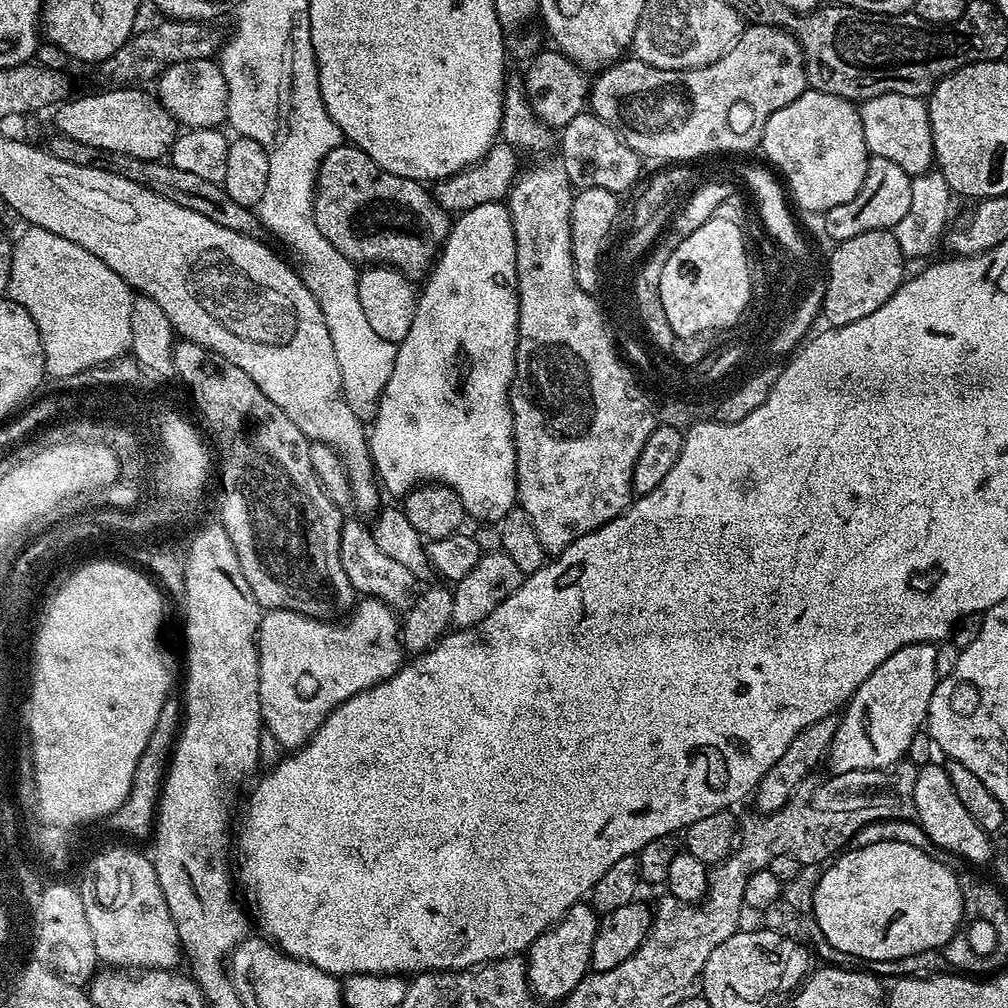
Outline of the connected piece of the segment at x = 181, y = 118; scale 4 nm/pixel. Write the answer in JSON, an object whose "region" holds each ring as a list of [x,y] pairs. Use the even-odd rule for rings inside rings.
{"region":[[[215,59],[174,62],[159,73],[155,95],[176,119],[177,125],[190,128],[220,128],[228,118],[228,87]]]}

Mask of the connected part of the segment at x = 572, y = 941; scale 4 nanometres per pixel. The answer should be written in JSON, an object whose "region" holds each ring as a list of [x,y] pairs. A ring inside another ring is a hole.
{"region":[[[591,903],[575,904],[564,919],[556,921],[551,928],[528,947],[526,953],[526,967],[528,969],[528,986],[532,995],[541,1002],[557,1000],[563,1002],[568,995],[582,982],[582,978],[590,971],[592,961],[592,946],[594,934],[600,925],[600,916]]]}

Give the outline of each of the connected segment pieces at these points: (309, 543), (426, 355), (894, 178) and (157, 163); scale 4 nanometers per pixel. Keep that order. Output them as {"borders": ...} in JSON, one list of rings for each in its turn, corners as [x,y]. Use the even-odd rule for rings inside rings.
{"borders":[[[[181,339],[172,352],[171,367],[188,387],[204,419],[203,427],[220,436],[220,452],[224,455],[224,469],[220,472],[224,479],[224,501],[220,504],[218,520],[238,554],[238,566],[242,566],[242,574],[246,574],[246,582],[250,582],[250,590],[261,609],[289,608],[316,620],[332,620],[339,617],[336,616],[339,612],[347,613],[353,607],[354,593],[338,558],[341,509],[315,480],[308,437],[258,390],[250,374],[238,370],[238,366],[217,352],[209,352],[193,340]]],[[[486,202],[482,206],[474,206],[470,210],[459,213],[451,221],[448,229],[448,236],[444,239],[440,246],[440,251],[430,269],[427,273],[426,279],[423,281],[424,289],[419,289],[416,297],[416,313],[414,314],[414,322],[410,322],[410,334],[406,334],[406,338],[399,344],[396,350],[396,361],[394,362],[394,370],[390,374],[390,378],[386,382],[384,392],[380,395],[380,405],[376,407],[374,415],[370,420],[370,431],[368,432],[368,449],[372,454],[372,466],[378,477],[379,483],[382,485],[383,491],[388,492],[396,498],[403,498],[406,493],[412,491],[413,488],[425,483],[435,482],[437,484],[444,484],[447,488],[452,488],[454,494],[458,494],[458,498],[462,502],[465,513],[469,517],[472,516],[476,520],[489,520],[495,522],[502,518],[502,514],[506,514],[517,503],[516,498],[516,443],[512,440],[512,408],[508,405],[508,390],[512,386],[512,379],[514,378],[514,370],[516,369],[516,343],[518,342],[518,294],[516,293],[516,243],[514,242],[514,226],[512,219],[508,213],[508,205],[504,202]]],[[[872,156],[858,194],[854,194],[850,202],[842,202],[842,206],[834,206],[829,212],[823,213],[825,234],[832,242],[839,242],[846,238],[855,238],[858,234],[866,234],[866,230],[892,230],[909,209],[912,179],[913,177],[906,174],[906,170],[902,170],[902,166],[890,162],[890,158]]],[[[102,152],[99,153],[98,159],[107,172],[113,172],[122,178],[130,178],[130,182],[138,182],[162,194],[162,198],[170,198],[170,202],[178,202],[178,206],[186,206],[186,210],[194,210],[194,214],[202,214],[202,218],[218,222],[218,226],[226,226],[226,230],[257,238],[265,235],[264,223],[260,221],[259,215],[253,209],[234,202],[234,198],[226,194],[223,184],[206,182],[206,178],[190,174],[187,170],[178,170],[178,166],[164,160],[143,160],[121,152]]]]}

